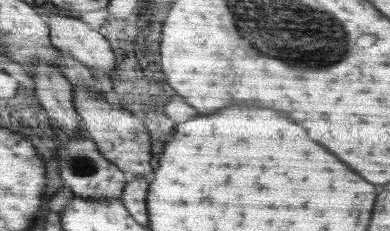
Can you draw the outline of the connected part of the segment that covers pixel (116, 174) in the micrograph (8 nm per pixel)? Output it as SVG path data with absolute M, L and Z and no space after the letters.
M60 128L54 129L60 144L57 155L64 186L71 189L74 195L85 199L120 199L128 175L105 158L84 130L78 131L74 137L66 137Z

